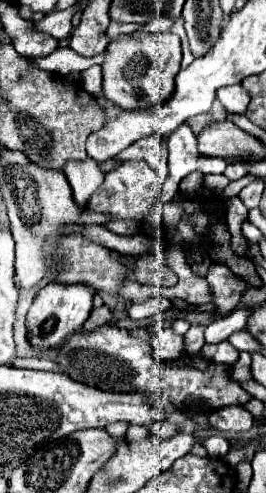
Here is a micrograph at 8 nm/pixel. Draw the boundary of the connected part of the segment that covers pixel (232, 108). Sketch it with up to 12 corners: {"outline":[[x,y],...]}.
{"outline":[[240,85],[218,89],[230,113],[244,113],[250,97]]}

